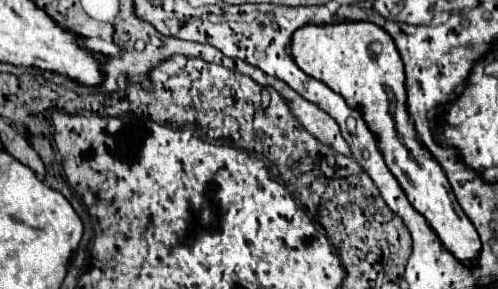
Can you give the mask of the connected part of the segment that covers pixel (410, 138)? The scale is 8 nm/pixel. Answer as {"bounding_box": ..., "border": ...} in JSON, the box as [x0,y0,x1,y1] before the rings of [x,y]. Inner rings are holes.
{"bounding_box":[292,22,480,264],"border":[[[342,22],[324,26],[302,26],[292,38],[292,58],[312,78],[324,82],[338,92],[350,108],[356,108],[368,130],[378,138],[378,148],[386,166],[402,186],[408,202],[434,226],[442,244],[464,264],[476,262],[480,252],[480,238],[470,226],[470,220],[458,206],[448,178],[432,154],[416,140],[414,124],[406,108],[404,66],[394,40],[372,22]],[[372,44],[380,48],[374,50]]]}

